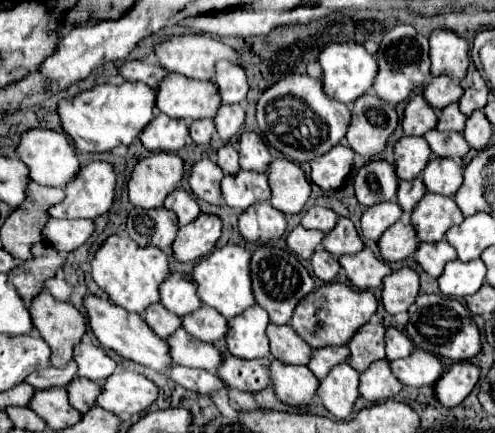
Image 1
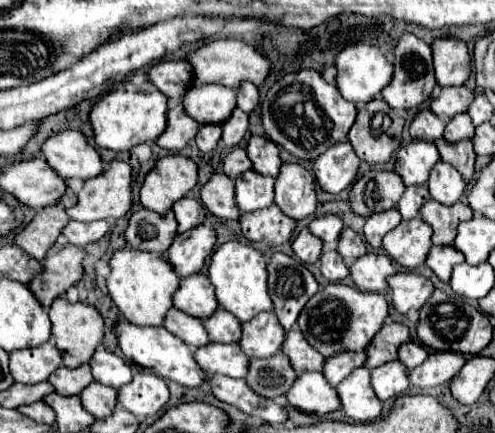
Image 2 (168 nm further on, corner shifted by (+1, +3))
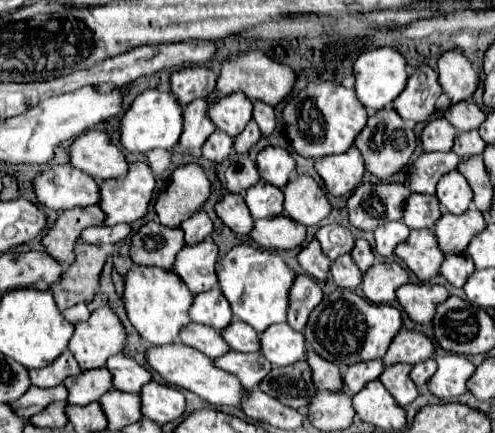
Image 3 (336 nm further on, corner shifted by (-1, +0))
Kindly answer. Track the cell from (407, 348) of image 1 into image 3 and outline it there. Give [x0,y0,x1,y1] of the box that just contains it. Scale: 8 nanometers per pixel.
[411,360,437,388]

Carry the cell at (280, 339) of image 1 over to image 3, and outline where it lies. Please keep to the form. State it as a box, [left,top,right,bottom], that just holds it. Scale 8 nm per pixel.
[307,350,345,392]

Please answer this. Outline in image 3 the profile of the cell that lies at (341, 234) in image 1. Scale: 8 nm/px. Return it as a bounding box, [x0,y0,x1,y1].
[351,238,375,272]

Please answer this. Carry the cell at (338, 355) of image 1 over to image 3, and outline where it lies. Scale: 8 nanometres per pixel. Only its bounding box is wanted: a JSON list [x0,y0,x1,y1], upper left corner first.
[343,360,385,396]

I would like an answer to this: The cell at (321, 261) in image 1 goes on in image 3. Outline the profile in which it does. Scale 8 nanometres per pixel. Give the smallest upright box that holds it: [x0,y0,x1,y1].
[331,254,363,290]

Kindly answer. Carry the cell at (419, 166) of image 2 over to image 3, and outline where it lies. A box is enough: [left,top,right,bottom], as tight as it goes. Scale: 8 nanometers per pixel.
[407,152,459,194]

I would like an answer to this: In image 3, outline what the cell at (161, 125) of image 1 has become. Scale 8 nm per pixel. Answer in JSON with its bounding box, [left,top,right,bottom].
[181,98,215,148]

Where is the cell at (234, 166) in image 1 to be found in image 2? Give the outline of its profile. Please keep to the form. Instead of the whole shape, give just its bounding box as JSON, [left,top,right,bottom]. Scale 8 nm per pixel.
[223,147,251,179]

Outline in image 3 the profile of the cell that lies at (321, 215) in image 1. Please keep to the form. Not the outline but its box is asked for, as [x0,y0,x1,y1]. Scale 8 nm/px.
[317,224,355,260]

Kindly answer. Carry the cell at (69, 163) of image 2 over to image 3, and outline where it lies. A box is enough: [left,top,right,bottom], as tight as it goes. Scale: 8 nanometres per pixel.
[71,130,129,182]

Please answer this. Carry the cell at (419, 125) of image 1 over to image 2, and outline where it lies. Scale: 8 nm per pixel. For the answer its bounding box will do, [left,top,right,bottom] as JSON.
[409,109,445,141]

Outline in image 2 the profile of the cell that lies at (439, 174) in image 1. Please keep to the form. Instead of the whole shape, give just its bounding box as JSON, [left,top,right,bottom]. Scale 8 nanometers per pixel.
[427,161,465,205]

